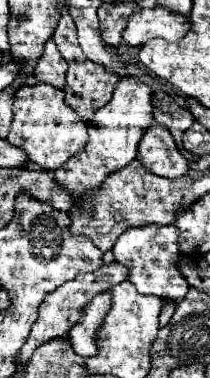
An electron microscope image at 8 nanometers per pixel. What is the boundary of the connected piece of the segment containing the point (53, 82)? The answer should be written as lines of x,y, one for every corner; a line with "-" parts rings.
52,38
46,42
46,50
34,68
34,76
38,76
38,80
42,80
54,88
62,88
62,84
64,84
66,60
58,52

